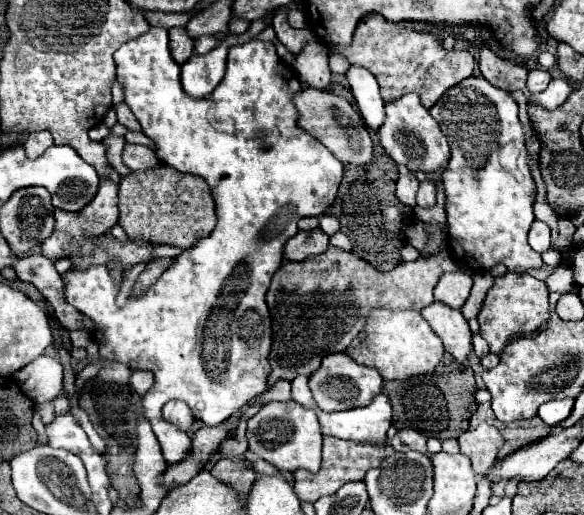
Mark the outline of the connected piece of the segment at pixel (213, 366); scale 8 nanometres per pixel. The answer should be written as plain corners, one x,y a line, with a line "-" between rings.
150,28
146,34
122,44
116,52
114,52
114,60
116,60
116,74
118,74
118,84
122,86
124,90
124,102
130,106
130,110
134,112
134,116
138,118
144,134
154,140
154,144
158,146
158,156
164,164
176,168
178,172
182,174
192,174
192,176
198,176
198,178
204,178
210,186
210,192
212,192
212,198
216,202
216,216
218,216
218,224
216,228
212,230
210,236
202,238
198,244
194,244
192,248
184,250
184,254
180,254
176,258
176,262
160,276
160,280
148,290
148,294
144,294
142,298
128,298
126,306
124,308
118,308
116,306
116,294
118,294
118,286
114,284
114,280
110,278
108,274
108,268
106,266
88,266
86,270
68,270
64,276
62,276
62,282
64,282
64,296
66,296
66,302
72,304
76,310
84,312
88,318
94,320
96,329
91,332
98,346
100,346
100,354
104,358
114,358
122,364
126,364
128,368
132,370
150,370
154,372
154,386
152,390
142,398
142,408
144,408
144,416
148,418
148,422
152,424
152,430
160,442
160,448
162,448
162,456
166,458
166,464
172,466
176,462
182,462
182,458
186,458
186,454
190,452
190,438
188,434
182,430
182,428
174,428
172,424
168,424
164,418
162,418
162,406
168,402
168,400
184,400
190,410
194,412
196,418
200,418
204,424
208,426
218,426
222,424
224,420
228,420
234,412
240,412
244,410
258,394
262,394
266,390
266,384
268,384
268,374
270,374
270,340
272,340
272,326
270,326
270,312
268,312
268,306
266,306
266,290
270,286
270,278
272,274
280,268
282,264
282,248
286,244
288,238
292,238
298,228
298,220
300,218
306,218
306,216
322,216
324,210
334,202
336,198
336,192
338,192
338,184
342,180
342,172
344,172
344,166
342,162
338,162
334,155
322,144
318,142
314,136
310,136
306,130
302,130
296,122
298,122
298,112
296,112
296,106
292,102
292,98
300,92
300,80
296,78
294,70
288,68
276,54
276,48
272,42
260,42
260,40
250,40
246,44
238,44
238,46
232,46
230,52
228,52
228,66
226,66
226,76
224,80
216,86
216,90
210,94
210,98
202,98
202,100
194,100
190,96
186,96
186,92
182,90
180,86
180,66
172,60
170,56
170,50
168,50
168,30
166,28

